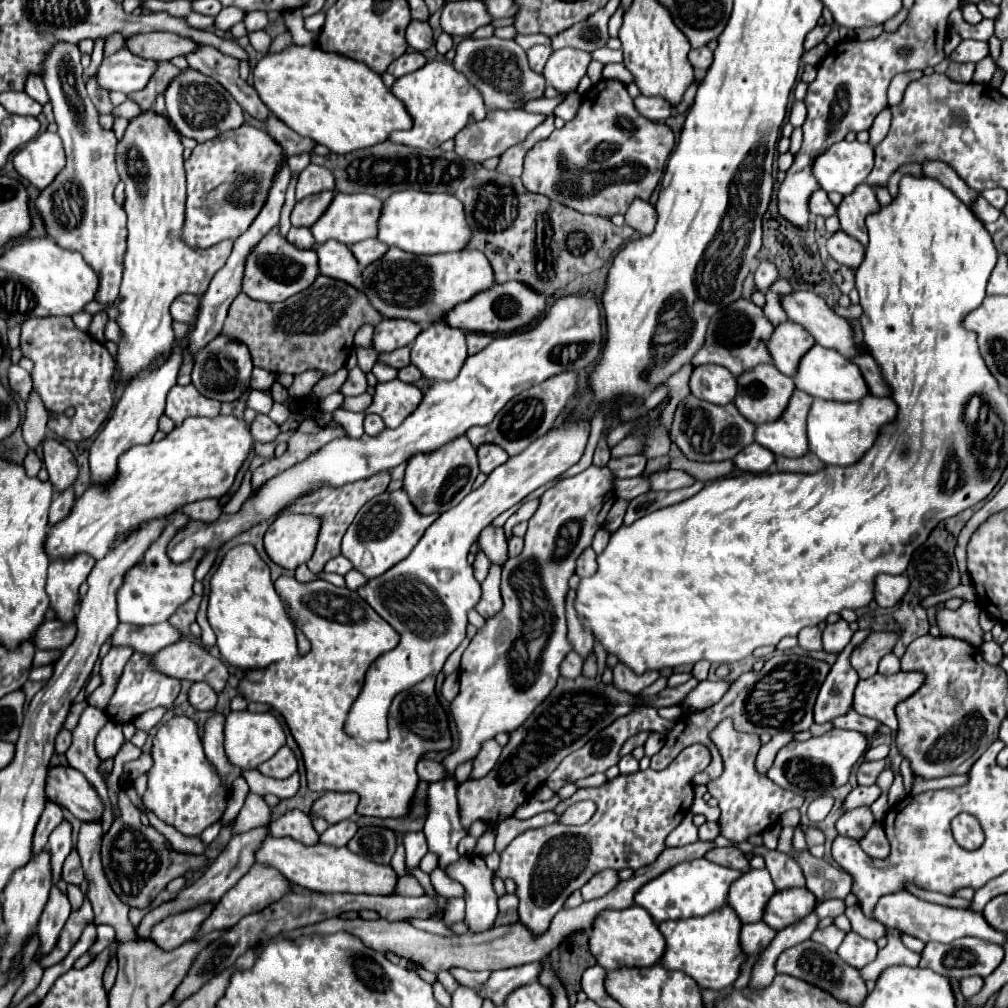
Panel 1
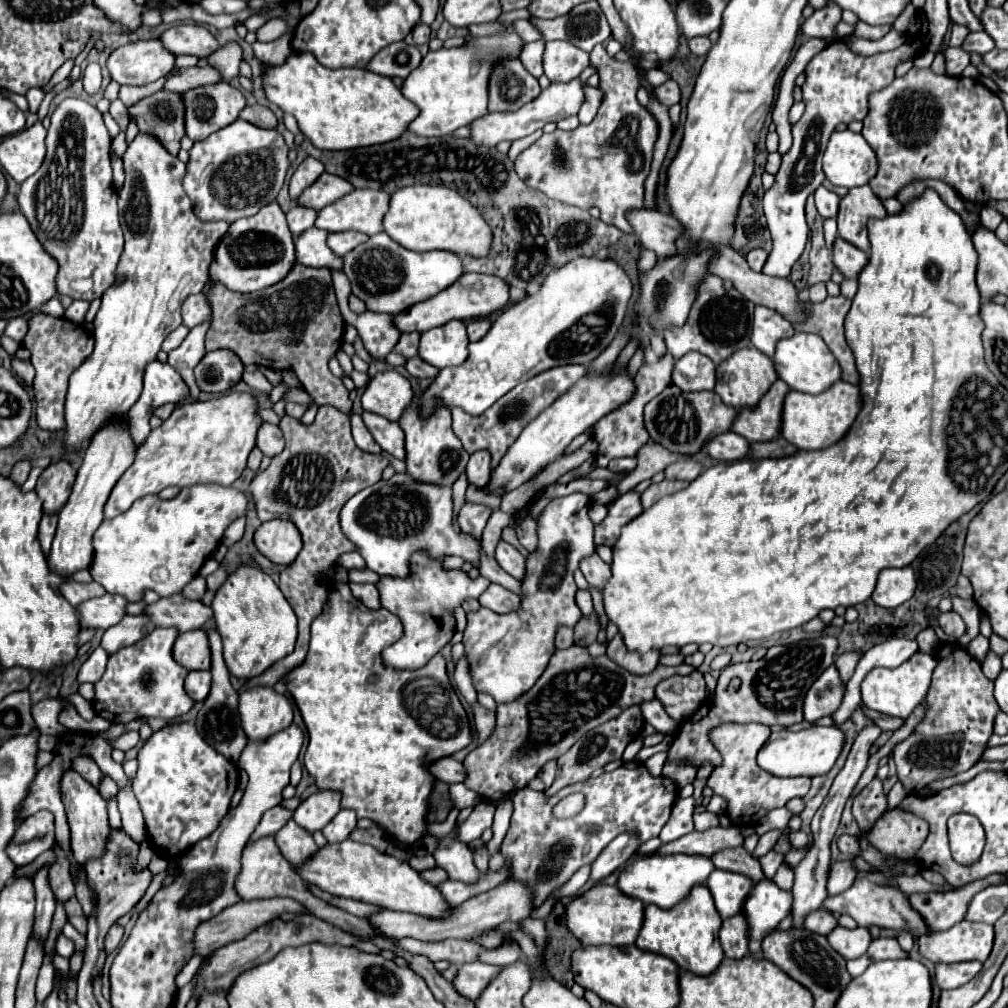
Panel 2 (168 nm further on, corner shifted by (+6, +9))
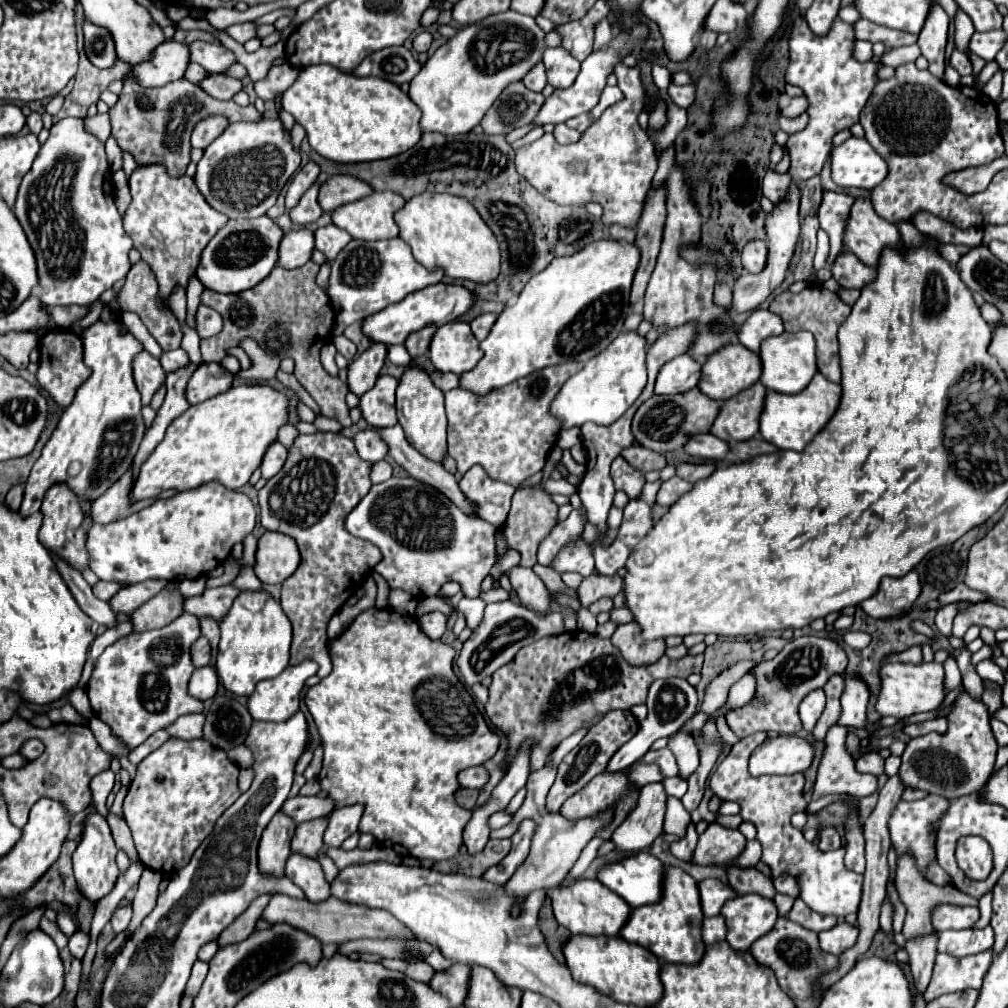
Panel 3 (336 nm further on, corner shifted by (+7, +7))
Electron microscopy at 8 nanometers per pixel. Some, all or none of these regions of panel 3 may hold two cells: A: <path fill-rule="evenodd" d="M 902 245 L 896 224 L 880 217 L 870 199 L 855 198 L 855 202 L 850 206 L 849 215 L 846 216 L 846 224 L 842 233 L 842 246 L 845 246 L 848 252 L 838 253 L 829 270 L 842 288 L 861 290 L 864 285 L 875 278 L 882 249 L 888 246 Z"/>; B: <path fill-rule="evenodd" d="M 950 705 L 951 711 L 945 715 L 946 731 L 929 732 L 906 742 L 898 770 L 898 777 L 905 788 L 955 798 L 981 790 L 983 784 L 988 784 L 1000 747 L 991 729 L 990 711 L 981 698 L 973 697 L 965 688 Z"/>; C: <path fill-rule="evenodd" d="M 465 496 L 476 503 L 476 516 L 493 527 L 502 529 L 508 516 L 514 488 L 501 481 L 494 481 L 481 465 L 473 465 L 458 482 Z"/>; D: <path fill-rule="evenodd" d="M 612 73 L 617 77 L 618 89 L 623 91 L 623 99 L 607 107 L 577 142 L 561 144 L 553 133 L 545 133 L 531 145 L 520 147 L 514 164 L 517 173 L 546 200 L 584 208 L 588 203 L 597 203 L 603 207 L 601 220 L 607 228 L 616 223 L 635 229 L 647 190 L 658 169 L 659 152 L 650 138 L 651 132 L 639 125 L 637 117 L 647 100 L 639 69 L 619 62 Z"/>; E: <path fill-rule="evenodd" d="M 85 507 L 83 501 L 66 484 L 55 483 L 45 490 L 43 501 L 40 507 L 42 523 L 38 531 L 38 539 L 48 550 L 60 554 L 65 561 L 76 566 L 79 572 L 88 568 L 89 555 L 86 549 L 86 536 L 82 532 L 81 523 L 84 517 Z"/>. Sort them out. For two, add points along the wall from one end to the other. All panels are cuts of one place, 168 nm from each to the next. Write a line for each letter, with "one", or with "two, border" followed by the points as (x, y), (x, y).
A: two, border (848, 252), (852, 252), (863, 262), (875, 268)
B: one
C: one
D: one
E: one

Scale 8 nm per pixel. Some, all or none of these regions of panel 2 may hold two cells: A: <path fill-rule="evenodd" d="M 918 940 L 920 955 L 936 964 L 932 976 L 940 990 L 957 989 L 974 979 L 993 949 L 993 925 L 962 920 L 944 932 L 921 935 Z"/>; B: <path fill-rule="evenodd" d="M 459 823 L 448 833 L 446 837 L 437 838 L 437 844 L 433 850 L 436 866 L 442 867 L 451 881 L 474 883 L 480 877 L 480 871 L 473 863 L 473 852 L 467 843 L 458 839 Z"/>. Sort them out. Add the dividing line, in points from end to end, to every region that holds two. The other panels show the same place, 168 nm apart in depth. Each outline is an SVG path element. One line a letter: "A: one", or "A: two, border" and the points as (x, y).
A: two, border (983, 963), (981, 961), (966, 960), (936, 964)
B: one

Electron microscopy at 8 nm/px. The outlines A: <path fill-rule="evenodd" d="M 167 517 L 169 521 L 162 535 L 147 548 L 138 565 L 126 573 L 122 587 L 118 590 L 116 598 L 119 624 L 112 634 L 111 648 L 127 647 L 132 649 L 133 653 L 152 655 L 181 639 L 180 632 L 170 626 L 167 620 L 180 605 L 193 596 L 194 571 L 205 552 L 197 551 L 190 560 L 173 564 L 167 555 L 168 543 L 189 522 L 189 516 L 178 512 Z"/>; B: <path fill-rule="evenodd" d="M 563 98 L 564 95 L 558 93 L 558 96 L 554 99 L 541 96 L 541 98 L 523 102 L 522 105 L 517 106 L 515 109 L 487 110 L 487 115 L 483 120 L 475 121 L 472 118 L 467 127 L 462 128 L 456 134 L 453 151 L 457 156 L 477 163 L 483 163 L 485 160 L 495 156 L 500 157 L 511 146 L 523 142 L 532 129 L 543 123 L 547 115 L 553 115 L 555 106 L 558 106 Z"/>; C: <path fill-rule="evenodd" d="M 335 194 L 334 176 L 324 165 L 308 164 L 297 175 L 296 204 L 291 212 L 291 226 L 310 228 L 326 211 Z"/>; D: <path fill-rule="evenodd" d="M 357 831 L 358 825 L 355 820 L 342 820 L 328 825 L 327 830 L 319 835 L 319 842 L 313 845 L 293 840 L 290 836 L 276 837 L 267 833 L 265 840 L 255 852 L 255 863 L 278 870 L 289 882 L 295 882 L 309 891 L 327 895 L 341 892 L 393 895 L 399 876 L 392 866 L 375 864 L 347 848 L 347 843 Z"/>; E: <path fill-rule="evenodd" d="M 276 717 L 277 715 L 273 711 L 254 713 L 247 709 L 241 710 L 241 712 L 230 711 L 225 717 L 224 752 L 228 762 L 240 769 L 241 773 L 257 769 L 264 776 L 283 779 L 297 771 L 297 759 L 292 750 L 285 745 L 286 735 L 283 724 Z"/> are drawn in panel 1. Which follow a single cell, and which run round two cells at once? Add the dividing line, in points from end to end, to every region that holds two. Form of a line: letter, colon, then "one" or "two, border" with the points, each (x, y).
A: two, border (166, 622), (162, 621), (144, 625), (119, 623)
B: two, border (517, 106), (524, 111), (546, 115)
C: two, border (334, 190), (319, 191), (297, 201)
D: two, border (319, 842), (335, 846), (346, 846)
E: two, border (284, 745), (270, 757), (257, 769)

